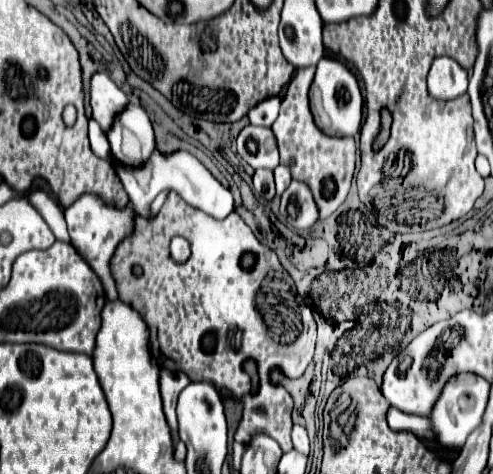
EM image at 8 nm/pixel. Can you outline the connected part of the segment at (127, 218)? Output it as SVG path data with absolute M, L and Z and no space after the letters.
M82 195L64 213L66 213L68 233L70 233L72 245L76 247L78 253L82 253L82 257L90 263L90 267L100 277L104 291L106 291L106 297L110 301L116 301L118 293L116 293L116 285L114 285L114 279L110 275L108 263L110 263L110 257L114 255L114 249L118 247L118 243L124 237L128 237L128 233L132 233L132 221L134 221L132 205L128 205L126 209L114 209L114 207L106 205L104 201L100 201L100 197L96 197L96 195Z

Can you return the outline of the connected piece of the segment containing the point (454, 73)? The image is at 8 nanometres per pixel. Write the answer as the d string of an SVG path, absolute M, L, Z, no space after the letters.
M438 57L432 61L428 73L428 93L436 99L456 99L466 93L469 78L466 69L462 69L454 59Z

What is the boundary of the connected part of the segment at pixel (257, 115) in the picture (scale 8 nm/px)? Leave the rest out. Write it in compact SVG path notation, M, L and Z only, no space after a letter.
M270 97L268 101L262 101L260 105L252 107L248 113L248 119L252 125L264 125L270 127L278 117L278 97Z

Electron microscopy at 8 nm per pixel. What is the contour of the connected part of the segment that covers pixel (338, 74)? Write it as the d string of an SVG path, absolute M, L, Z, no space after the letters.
M324 57L318 67L316 67L316 77L314 77L314 85L320 89L322 95L322 107L330 117L332 127L336 129L338 137L354 137L360 131L360 123L362 123L362 93L360 93L360 85L356 75L342 65L336 59L328 59Z

